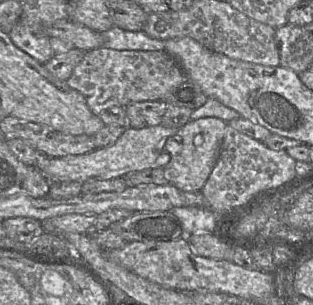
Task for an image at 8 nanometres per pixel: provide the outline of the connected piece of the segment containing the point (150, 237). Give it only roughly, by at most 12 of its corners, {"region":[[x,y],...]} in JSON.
{"region":[[140,211],[108,229],[130,242],[180,239],[170,211]]}

